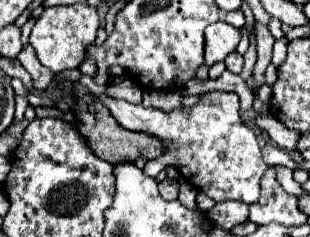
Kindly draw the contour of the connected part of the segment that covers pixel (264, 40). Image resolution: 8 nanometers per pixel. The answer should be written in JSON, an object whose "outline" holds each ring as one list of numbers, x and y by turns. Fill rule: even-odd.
{"outline":[[255,22,255,36,257,36,257,64,255,64,253,78,255,78,257,86,261,86,261,84,265,84,263,72,267,68,267,64,271,62,271,50,273,50,275,40,273,40,267,24,261,24,261,22]]}

